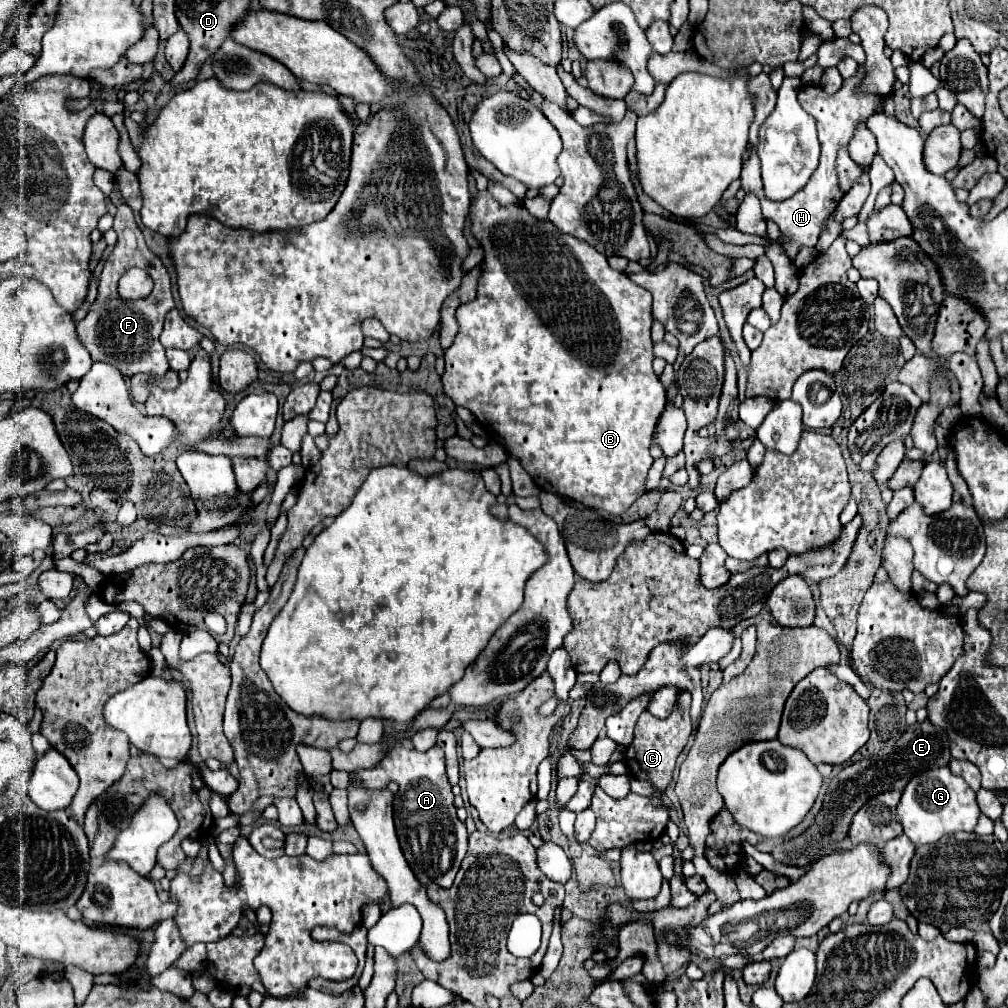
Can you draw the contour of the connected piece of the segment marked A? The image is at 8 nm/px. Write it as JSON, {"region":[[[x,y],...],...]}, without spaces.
{"region":[[[408,739],[396,743],[376,767],[350,773],[350,779],[358,779],[362,787],[370,789],[384,787],[388,781],[398,783],[398,791],[394,793],[394,823],[404,857],[422,885],[434,881],[440,887],[448,889],[454,883],[460,861],[466,855],[468,833],[464,823],[456,817],[456,807],[452,805],[454,795],[452,785],[446,777],[444,751],[434,745],[432,749],[420,753]]]}

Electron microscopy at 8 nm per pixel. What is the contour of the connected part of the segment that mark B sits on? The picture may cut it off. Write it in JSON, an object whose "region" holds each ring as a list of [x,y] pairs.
{"region":[[[478,191],[470,203],[472,203],[468,213],[470,229],[484,249],[482,275],[476,299],[456,309],[460,331],[454,339],[454,345],[444,353],[446,357],[446,371],[442,375],[444,393],[454,401],[454,405],[472,411],[472,415],[486,429],[486,433],[494,441],[498,437],[498,443],[508,451],[508,455],[514,455],[522,463],[522,467],[530,473],[530,477],[536,481],[540,489],[556,493],[566,499],[574,499],[592,509],[604,509],[608,513],[620,515],[644,493],[646,475],[654,461],[650,457],[650,437],[654,433],[658,417],[666,407],[666,391],[652,371],[652,359],[654,359],[652,341],[650,341],[652,295],[646,289],[632,283],[626,277],[626,273],[614,271],[608,265],[608,259],[600,255],[594,247],[572,235],[562,233],[548,219],[532,217],[522,203],[500,205],[488,191]]]}

